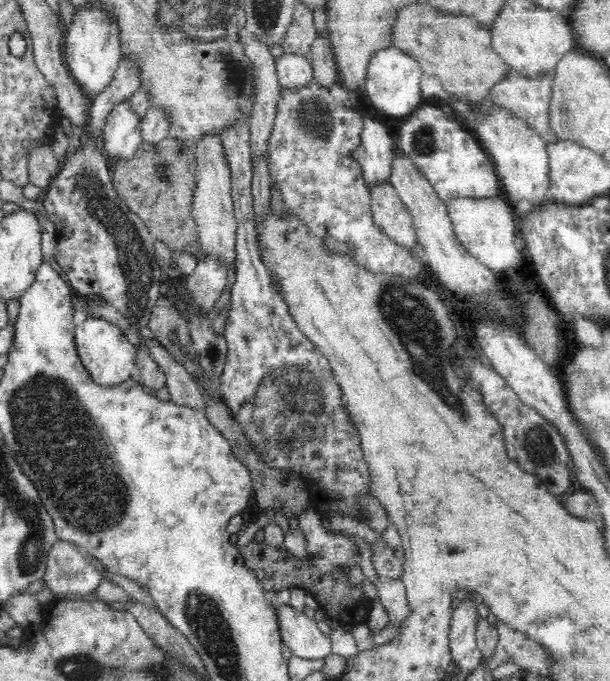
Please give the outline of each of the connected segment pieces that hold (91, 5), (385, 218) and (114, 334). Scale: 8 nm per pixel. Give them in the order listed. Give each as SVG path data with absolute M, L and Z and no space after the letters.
M86 2L82 8L76 7L72 24L65 31L65 60L72 76L84 90L84 94L94 98L110 84L118 68L122 54L122 35L116 15L106 10L102 2Z
M388 181L370 187L371 209L376 226L390 239L412 250L417 244L413 218L398 191Z
M89 315L88 319L78 324L75 329L75 346L84 366L97 384L103 386L122 384L131 379L135 372L136 346L132 346L124 332L112 322Z

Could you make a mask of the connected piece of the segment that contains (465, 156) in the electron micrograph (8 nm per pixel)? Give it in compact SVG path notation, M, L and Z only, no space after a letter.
M424 105L405 115L398 140L400 150L416 163L444 203L460 197L481 199L503 194L488 153L475 134L445 107Z

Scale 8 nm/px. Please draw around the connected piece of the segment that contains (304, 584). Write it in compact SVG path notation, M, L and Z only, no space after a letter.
M265 541L248 542L246 546L241 548L241 553L244 557L244 563L259 576L262 585L264 585L264 590L270 595L292 586L301 588L310 592L326 616L338 623L350 626L366 623L372 607L372 592L370 589L362 589L356 584L350 584L352 569L348 565L322 573L316 569L314 559L310 555L294 557L284 546L269 546Z

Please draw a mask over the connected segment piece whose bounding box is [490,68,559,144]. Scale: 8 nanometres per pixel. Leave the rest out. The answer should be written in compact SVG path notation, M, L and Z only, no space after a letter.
M511 68L504 78L492 87L490 100L492 104L498 105L502 110L508 111L510 115L521 118L544 142L556 143L559 138L556 131L552 129L550 120L550 100L552 100L553 76L542 76L539 79L528 79L520 76Z

